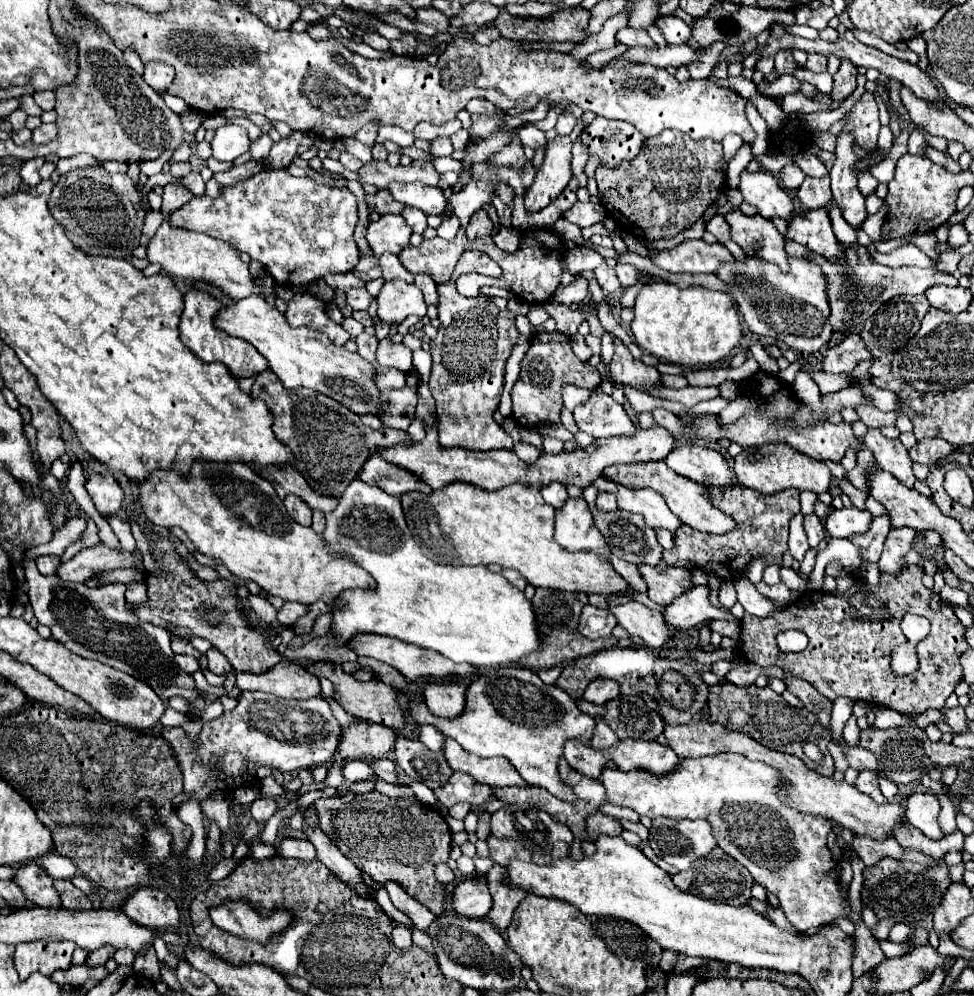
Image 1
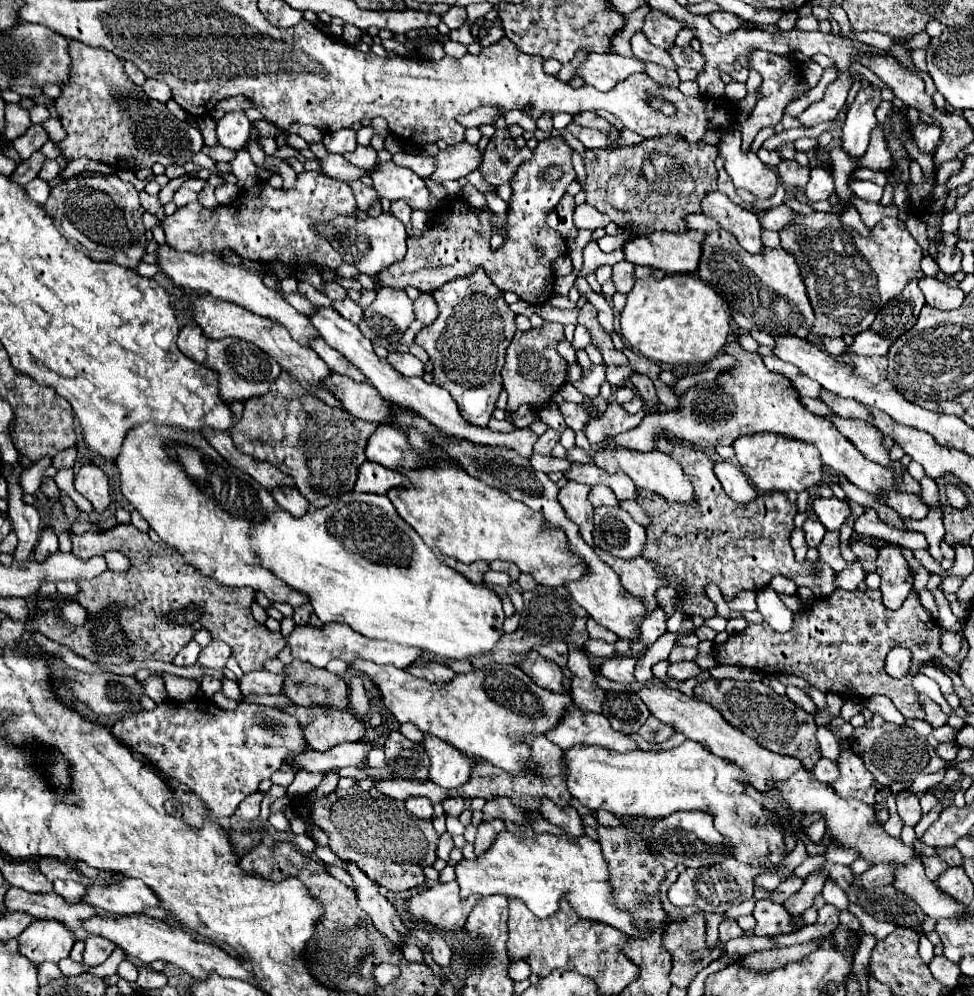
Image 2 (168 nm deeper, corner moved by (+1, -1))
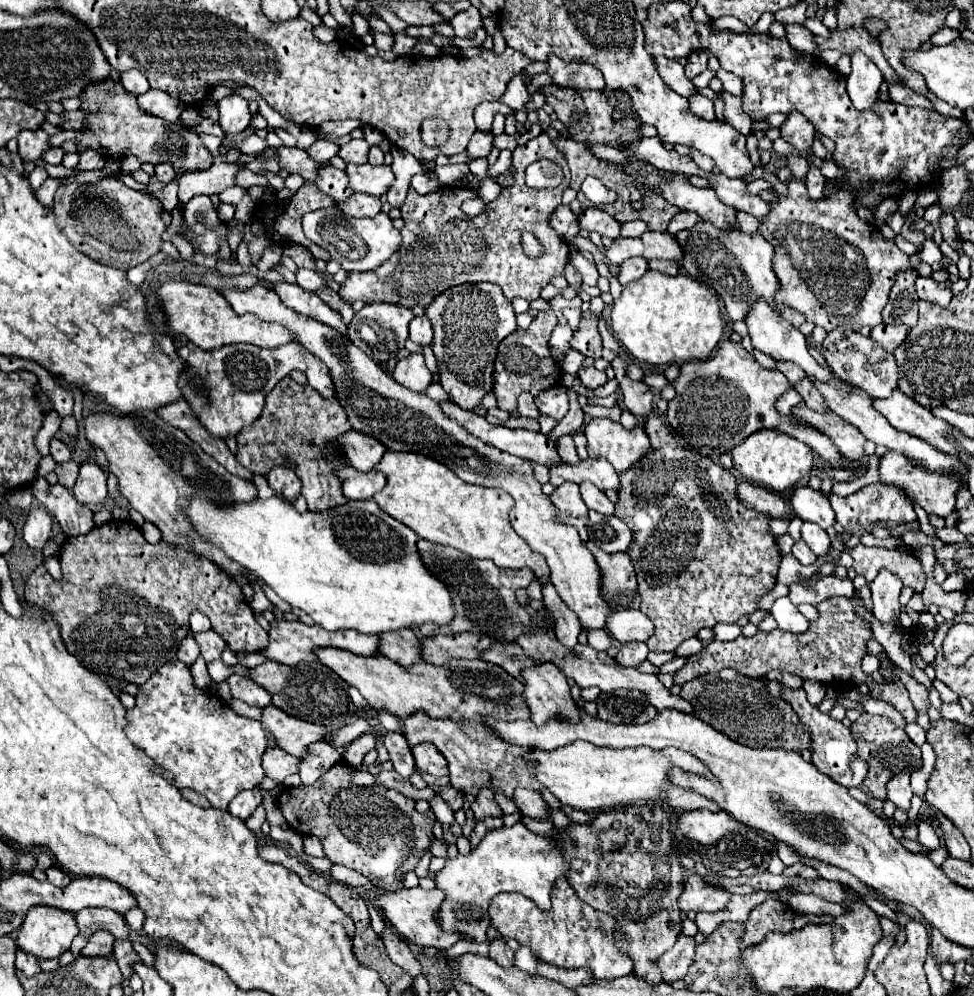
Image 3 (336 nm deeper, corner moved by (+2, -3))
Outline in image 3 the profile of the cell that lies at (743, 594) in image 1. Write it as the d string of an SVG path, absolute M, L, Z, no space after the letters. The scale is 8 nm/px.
M778 597L770 609L772 617L778 623L778 629L788 633L804 633L808 629L806 617L796 609L796 605L790 603L788 597Z

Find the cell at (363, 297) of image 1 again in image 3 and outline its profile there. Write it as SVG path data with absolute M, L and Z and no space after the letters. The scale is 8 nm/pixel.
M298 269L296 279L298 279L298 285L300 285L304 291L318 291L318 289L328 287L326 281L324 281L316 271L310 271L310 269Z

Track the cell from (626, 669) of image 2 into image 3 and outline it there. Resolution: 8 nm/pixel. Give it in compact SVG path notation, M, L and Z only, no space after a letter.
M626 643L620 647L618 655L616 655L616 663L622 667L638 667L642 661L646 661L648 655L648 647L646 643Z

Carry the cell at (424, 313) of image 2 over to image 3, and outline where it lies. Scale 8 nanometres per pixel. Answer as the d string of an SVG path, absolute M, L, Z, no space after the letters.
M426 315L422 317L414 317L410 321L410 339L418 345L430 345L432 343L432 323L430 319L426 319Z

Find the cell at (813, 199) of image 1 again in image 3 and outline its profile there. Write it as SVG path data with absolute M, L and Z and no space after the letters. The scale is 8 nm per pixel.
M814 165L810 167L804 183L806 183L808 195L810 195L812 199L822 199L822 191L824 191L824 187L826 187L826 179L824 179L824 175L820 173L818 167L814 167Z

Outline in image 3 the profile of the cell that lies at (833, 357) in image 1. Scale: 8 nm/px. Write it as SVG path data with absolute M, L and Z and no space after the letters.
M880 323L878 327L874 327L870 331L870 337L878 343L882 343L882 347L886 347L886 351L894 351L904 339L906 339L906 333L908 333L908 327L904 325L884 325Z

